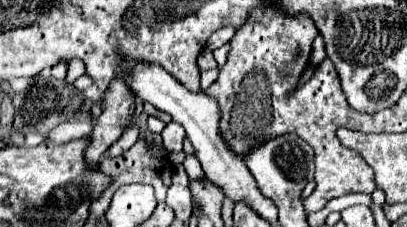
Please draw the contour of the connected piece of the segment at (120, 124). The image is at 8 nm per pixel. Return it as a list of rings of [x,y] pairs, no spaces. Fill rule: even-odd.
[[[115,78],[105,92],[105,100],[101,102],[101,114],[93,116],[97,126],[91,132],[91,144],[87,146],[85,158],[89,166],[95,166],[103,152],[119,140],[125,126],[129,124],[129,118],[133,114],[133,92]]]

